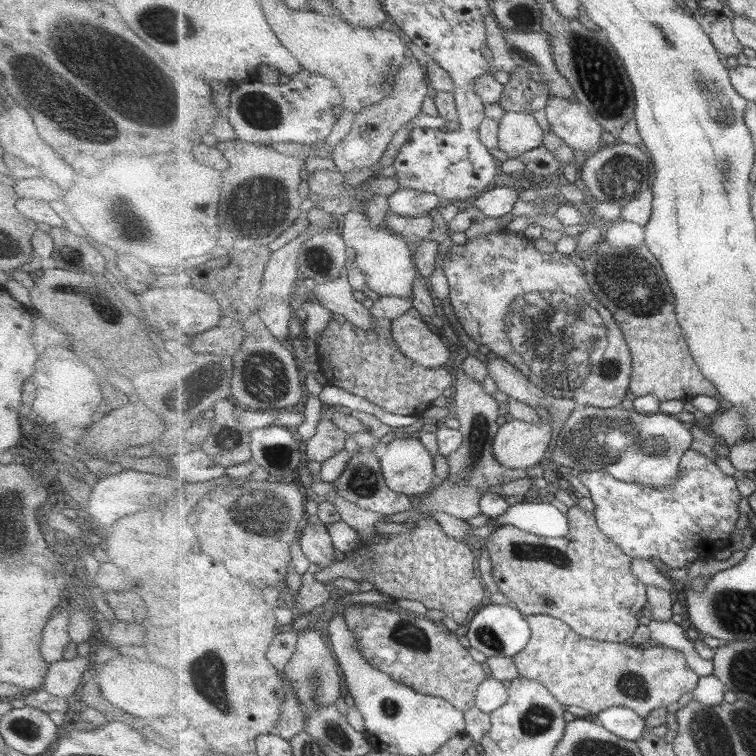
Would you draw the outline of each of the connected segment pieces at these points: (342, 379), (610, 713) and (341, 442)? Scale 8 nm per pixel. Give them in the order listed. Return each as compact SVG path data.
M373 316L376 330L362 330L359 326L345 321L339 324L337 320L331 320L329 327L321 332L320 340L317 345L317 362L320 365L319 377L324 383L333 386L338 386L362 396L381 406L383 410L392 412L393 414L401 414L401 416L418 416L423 414L425 410L431 408L433 402L443 396L443 392L447 388L453 386L453 376L449 370L443 367L438 367L436 370L433 368L426 368L417 362L410 360L400 347L396 344L392 334L392 322L387 318L377 318Z
M624 706L611 707L597 715L600 722L615 735L637 742L645 732L646 720L633 709Z
M322 418L314 426L313 439L304 445L306 460L325 462L344 450L348 432L339 428L330 418Z

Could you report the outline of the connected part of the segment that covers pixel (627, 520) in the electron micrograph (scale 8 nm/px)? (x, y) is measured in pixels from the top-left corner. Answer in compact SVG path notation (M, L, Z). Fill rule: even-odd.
M687 450L679 467L675 485L653 487L643 483L627 482L615 478L607 470L576 473L580 482L590 491L595 504L594 513L601 531L611 537L631 558L661 560L671 568L687 568L695 560L714 558L717 551L729 549L731 536L736 532L739 520L739 502L741 492L737 488L737 478L727 476L715 464L713 459Z

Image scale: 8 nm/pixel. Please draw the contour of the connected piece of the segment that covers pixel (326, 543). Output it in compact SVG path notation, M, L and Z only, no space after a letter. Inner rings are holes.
M305 522L299 538L302 552L311 562L321 568L337 562L335 560L335 547L328 525L318 522Z

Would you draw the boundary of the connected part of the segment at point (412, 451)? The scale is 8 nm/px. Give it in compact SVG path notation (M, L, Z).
M401 438L386 445L386 452L380 458L389 488L407 496L428 494L437 476L433 456L421 440Z

